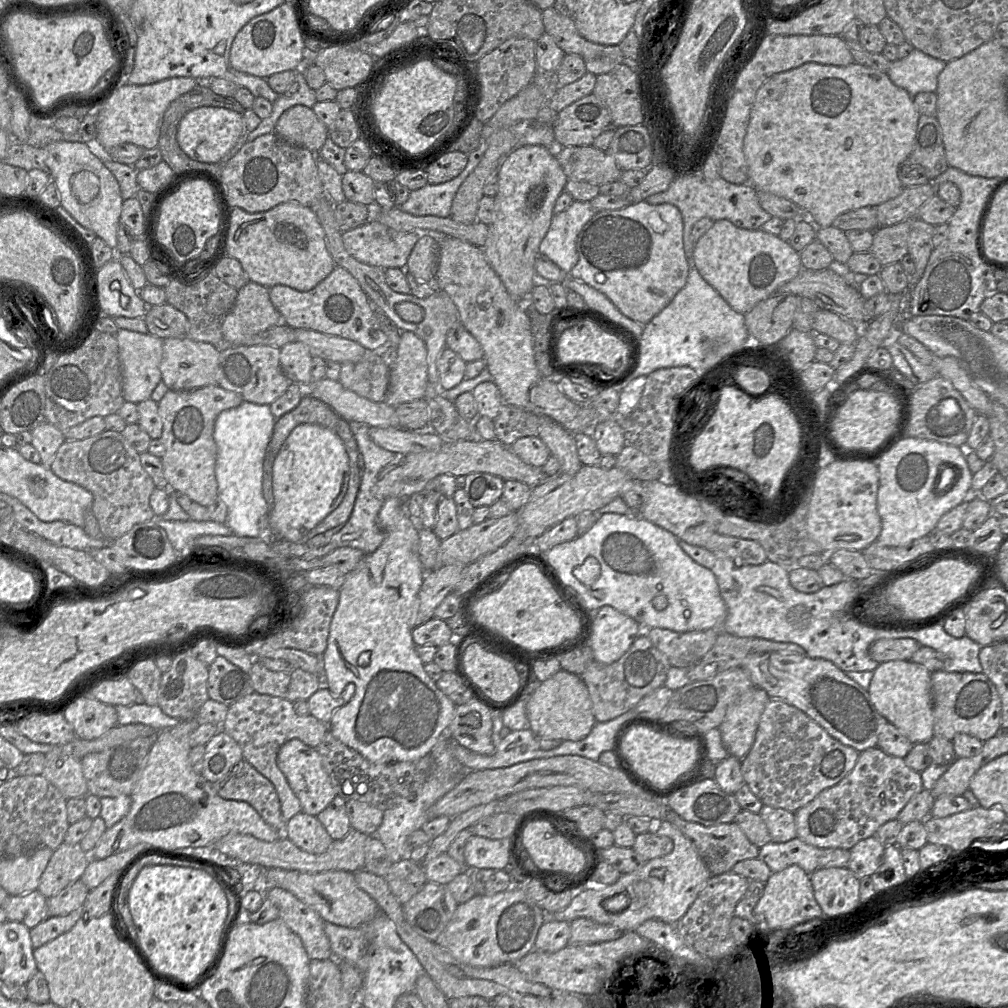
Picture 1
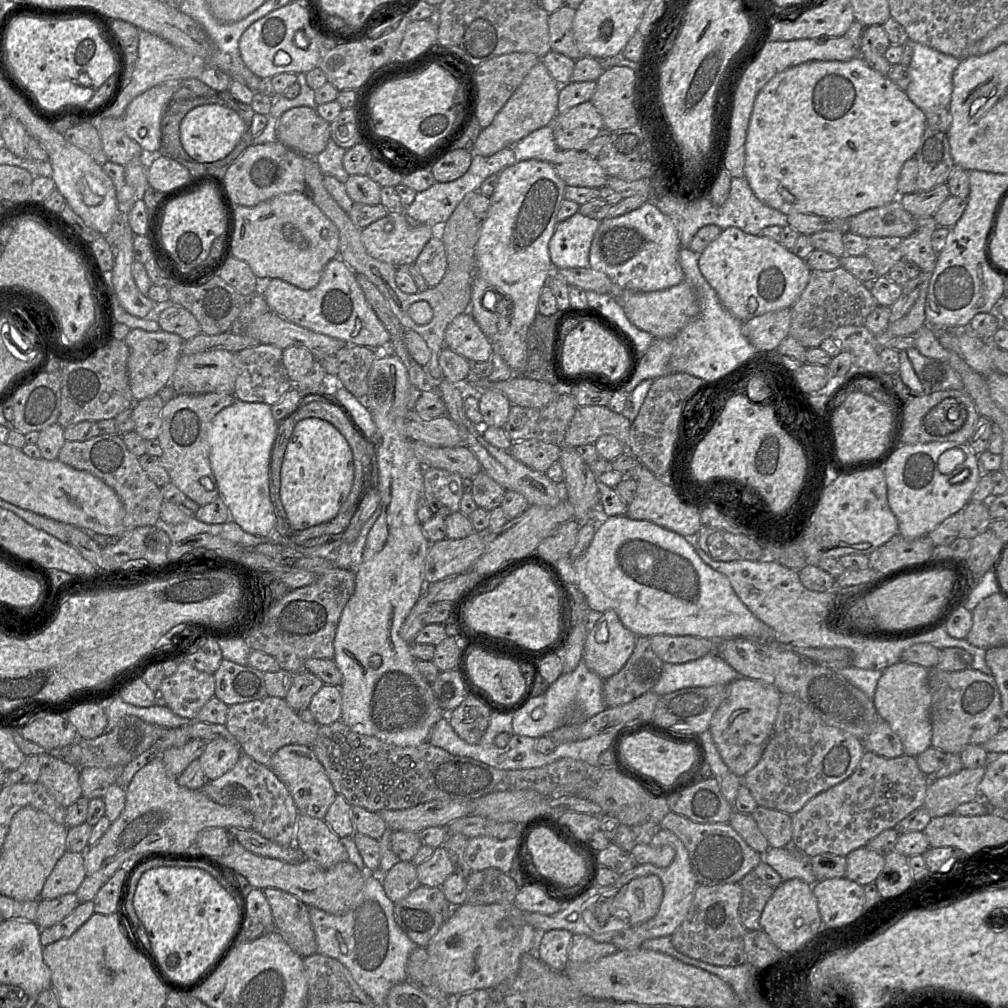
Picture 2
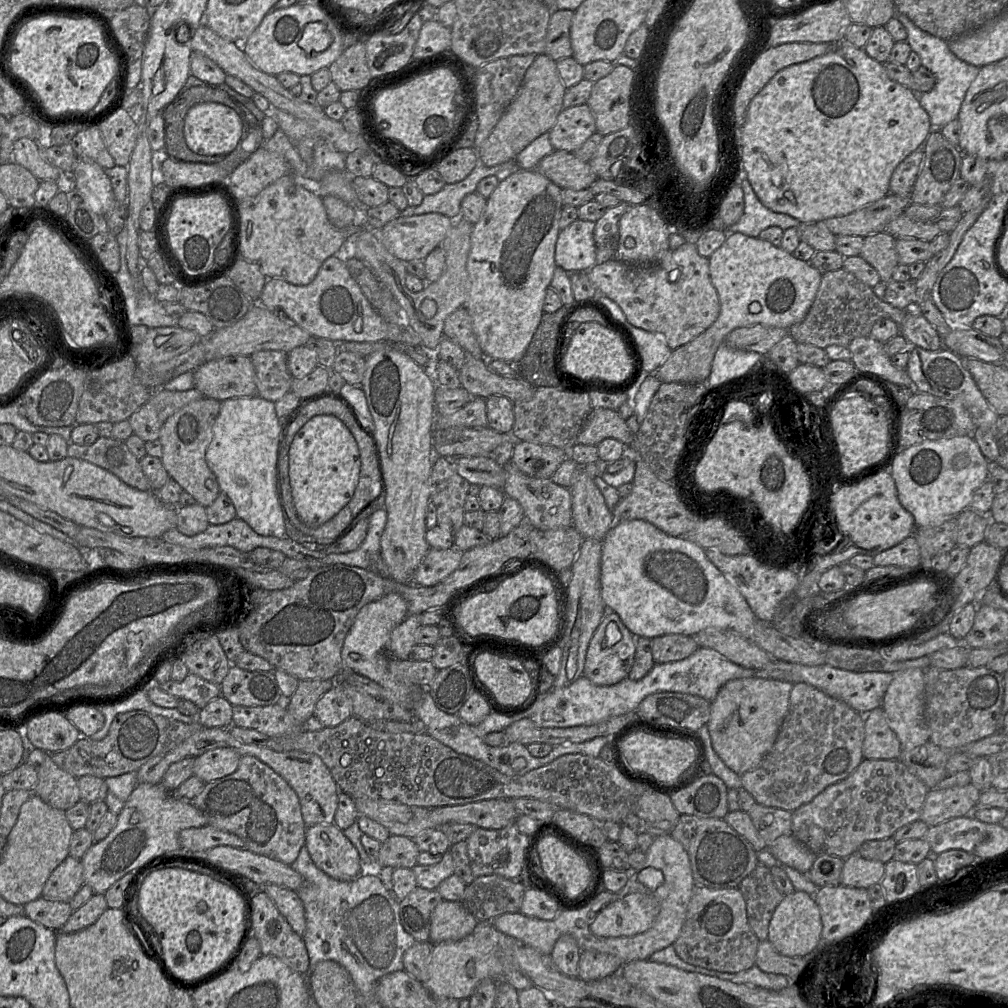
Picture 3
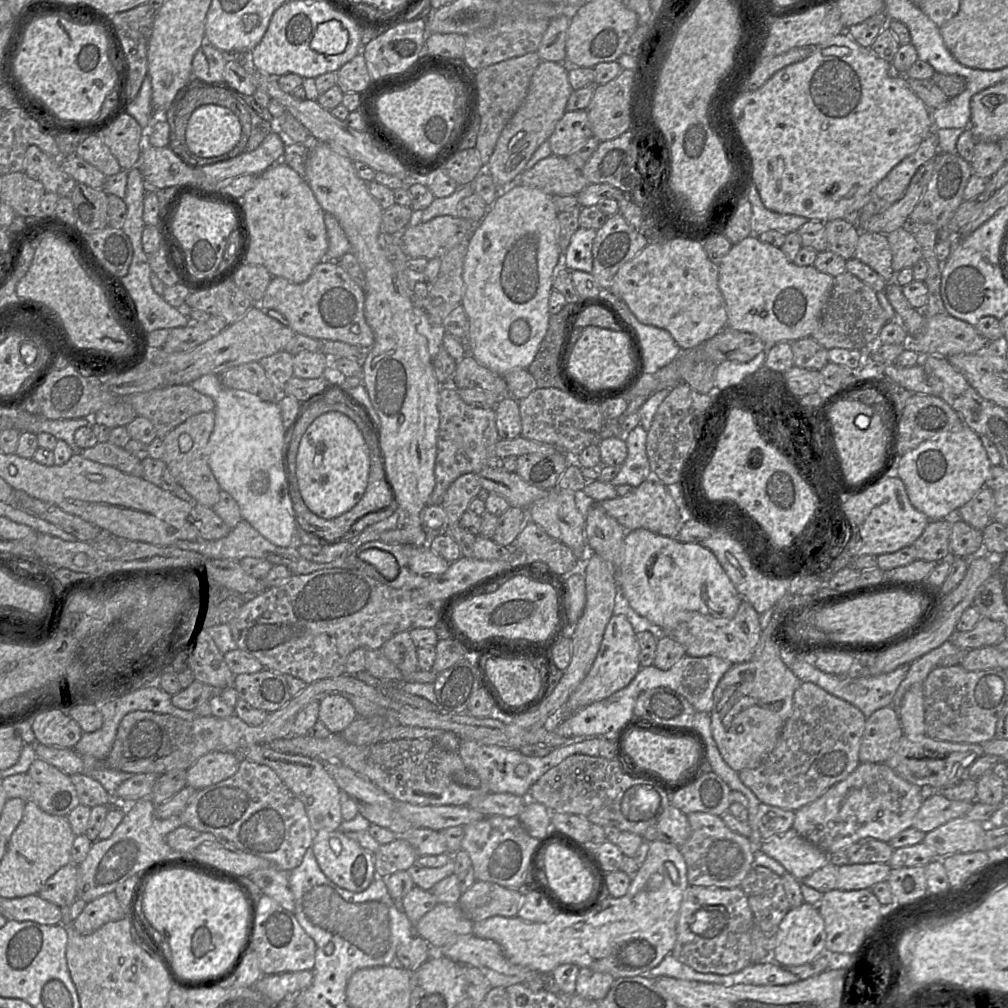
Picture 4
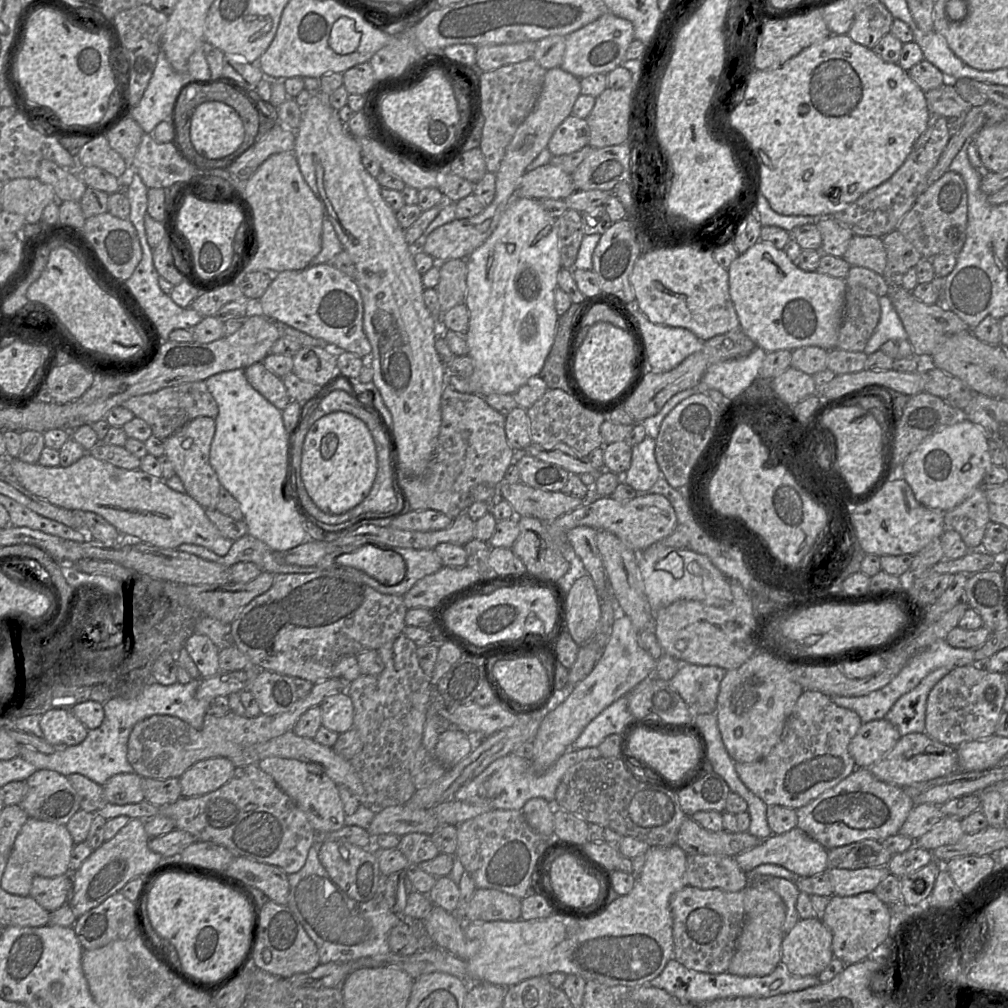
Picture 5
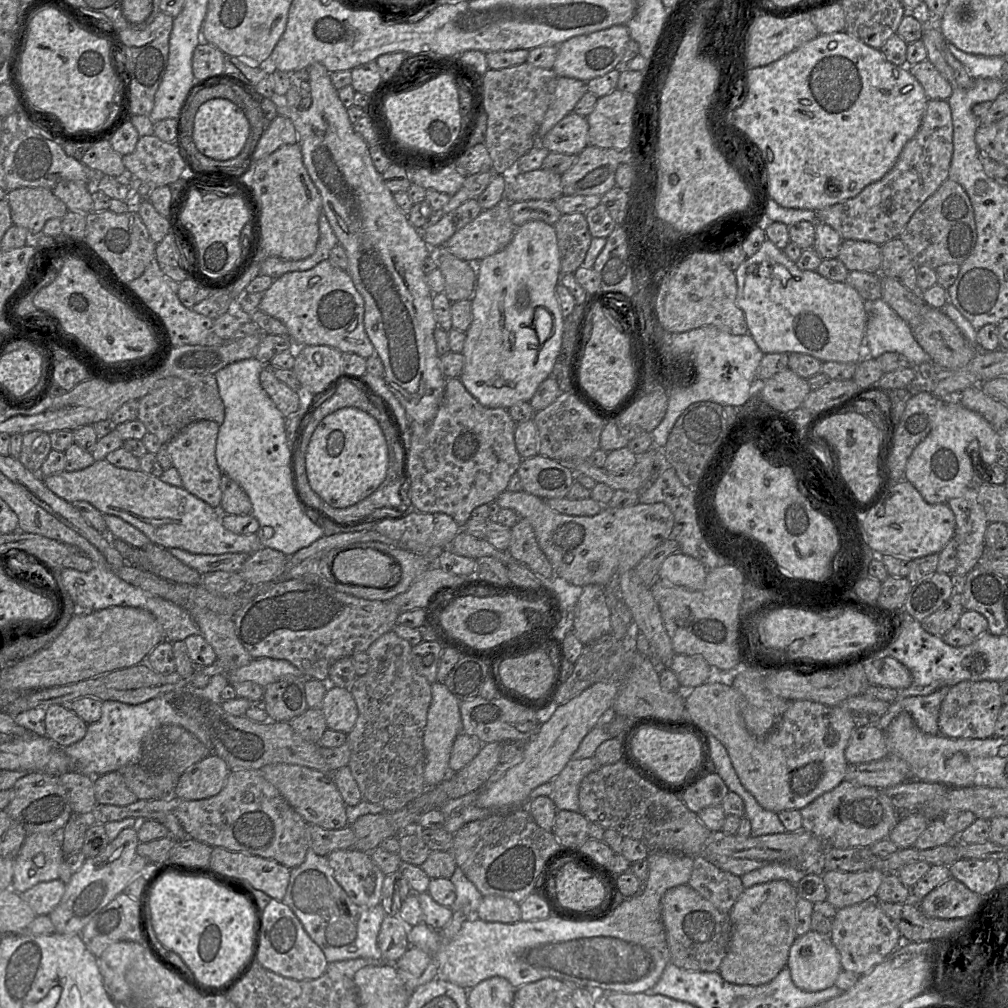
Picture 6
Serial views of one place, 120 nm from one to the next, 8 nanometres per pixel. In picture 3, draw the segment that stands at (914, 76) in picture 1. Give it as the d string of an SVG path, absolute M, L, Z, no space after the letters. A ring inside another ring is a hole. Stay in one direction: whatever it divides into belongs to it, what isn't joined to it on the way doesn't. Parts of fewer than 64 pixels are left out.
M897 13L895 17L905 27L907 32L906 42L911 50L919 55L921 65L936 78L935 86L929 92L918 94L918 96L919 103L927 112L932 127L941 130L946 124L957 119L965 94L977 77L981 67L967 64L957 58L949 49L947 41L921 30L906 15Z

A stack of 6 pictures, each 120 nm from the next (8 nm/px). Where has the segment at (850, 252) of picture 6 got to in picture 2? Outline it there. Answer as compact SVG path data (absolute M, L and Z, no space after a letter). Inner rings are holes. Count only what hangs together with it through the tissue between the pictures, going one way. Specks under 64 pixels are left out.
M869 237L865 255L873 262L879 276L886 276L890 269L903 260L901 242L904 238L899 237Z

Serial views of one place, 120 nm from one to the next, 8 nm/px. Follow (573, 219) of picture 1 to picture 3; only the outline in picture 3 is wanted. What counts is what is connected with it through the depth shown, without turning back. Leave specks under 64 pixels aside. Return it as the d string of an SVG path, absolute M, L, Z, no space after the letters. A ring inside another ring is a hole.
M576 219L560 230L555 244L555 264L568 273L587 272L596 264L595 222Z

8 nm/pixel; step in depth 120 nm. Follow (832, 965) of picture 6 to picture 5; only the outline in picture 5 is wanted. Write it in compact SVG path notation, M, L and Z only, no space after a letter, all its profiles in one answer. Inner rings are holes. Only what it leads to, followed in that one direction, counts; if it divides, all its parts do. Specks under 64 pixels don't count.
M800 919L784 935L781 963L795 976L816 976L833 957L832 934L821 919Z

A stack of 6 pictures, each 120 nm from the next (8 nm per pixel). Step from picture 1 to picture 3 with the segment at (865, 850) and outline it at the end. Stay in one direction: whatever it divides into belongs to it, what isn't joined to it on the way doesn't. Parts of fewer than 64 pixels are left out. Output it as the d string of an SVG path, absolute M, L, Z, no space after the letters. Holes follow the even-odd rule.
M857 853L843 859L840 884L848 887L868 889L880 883L885 873L885 863L868 860Z

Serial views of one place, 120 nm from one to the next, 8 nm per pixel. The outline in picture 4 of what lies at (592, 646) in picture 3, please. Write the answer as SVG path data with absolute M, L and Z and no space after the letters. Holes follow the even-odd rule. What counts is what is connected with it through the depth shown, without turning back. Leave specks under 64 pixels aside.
M624 614L613 615L606 626L599 651L588 674L571 693L566 703L547 719L543 727L548 731L554 731L576 711L627 686L641 668L639 653L637 636L627 617Z

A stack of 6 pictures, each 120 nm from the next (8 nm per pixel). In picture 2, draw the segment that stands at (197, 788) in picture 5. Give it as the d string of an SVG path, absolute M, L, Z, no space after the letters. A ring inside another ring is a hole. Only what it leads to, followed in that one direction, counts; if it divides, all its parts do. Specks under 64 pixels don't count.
M223 738L206 741L205 749L198 758L206 781L217 779L231 770L241 755L242 749L238 742L229 742Z

